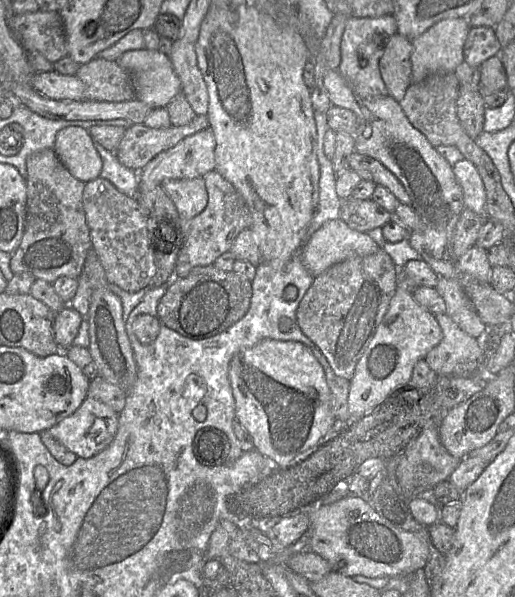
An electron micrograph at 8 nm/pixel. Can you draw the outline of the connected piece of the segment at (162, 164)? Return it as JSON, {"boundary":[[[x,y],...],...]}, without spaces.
{"boundary":[[[211,129],[201,130],[190,135],[174,147],[165,150],[155,156],[140,172],[140,188],[138,201],[150,218],[154,201],[155,189],[160,187],[167,179],[193,179],[203,178],[208,172],[215,170],[215,147],[216,140]]]}

